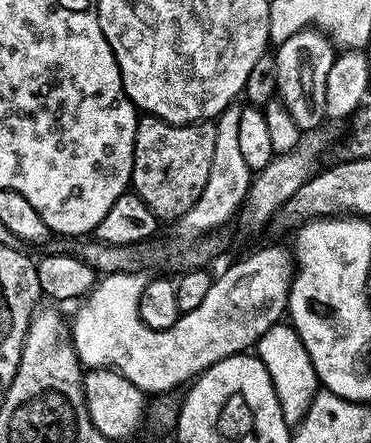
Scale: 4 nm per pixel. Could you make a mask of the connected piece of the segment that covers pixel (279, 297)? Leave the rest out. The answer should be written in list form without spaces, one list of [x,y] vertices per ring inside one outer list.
[[[258,248],[251,256],[246,256],[243,260],[235,262],[231,268],[226,268],[222,273],[214,276],[214,284],[208,290],[204,302],[200,302],[200,306],[196,306],[196,310],[181,313],[178,321],[175,322],[168,330],[152,330],[148,326],[144,326],[144,322],[140,318],[140,294],[144,294],[144,286],[147,277],[141,276],[141,271],[133,272],[112,272],[101,277],[100,282],[95,283],[93,292],[81,301],[78,313],[75,314],[74,320],[72,316],[72,339],[74,349],[78,352],[78,359],[82,361],[87,369],[95,368],[113,368],[115,372],[119,372],[124,378],[128,378],[128,382],[132,382],[132,386],[136,386],[143,394],[168,394],[171,393],[177,384],[185,385],[187,382],[193,381],[198,373],[203,372],[206,368],[211,368],[216,362],[220,362],[226,356],[245,353],[247,350],[253,349],[257,345],[258,340],[269,330],[271,326],[279,323],[283,319],[286,312],[286,299],[290,296],[290,281],[293,277],[295,265],[292,263],[292,256],[289,251],[286,252],[282,248]]]

